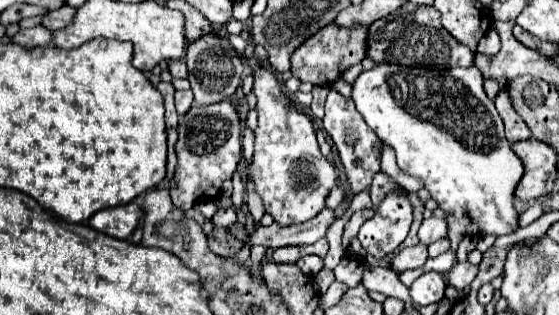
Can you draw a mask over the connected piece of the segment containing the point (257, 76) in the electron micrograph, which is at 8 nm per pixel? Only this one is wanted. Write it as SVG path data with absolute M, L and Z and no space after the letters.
M265 67L255 71L253 78L259 125L255 129L255 153L251 163L243 169L243 179L253 181L265 211L273 215L281 227L305 223L325 207L327 195L337 185L335 167L321 155L311 119L291 105L275 75Z

